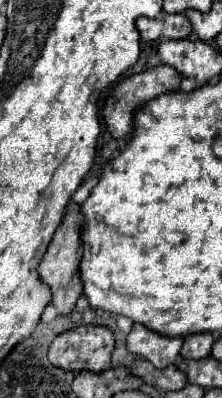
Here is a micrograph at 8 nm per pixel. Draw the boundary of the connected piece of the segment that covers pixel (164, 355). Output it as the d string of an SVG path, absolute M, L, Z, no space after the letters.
M135 323L133 331L127 335L127 349L151 361L157 369L165 369L167 365L175 363L181 345L181 337L165 337L161 333L149 331L145 325L139 323Z

